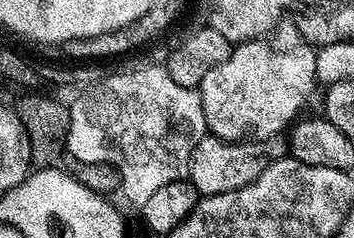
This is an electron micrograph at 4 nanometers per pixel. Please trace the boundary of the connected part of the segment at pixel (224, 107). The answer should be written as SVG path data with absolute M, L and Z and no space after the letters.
M267 39L247 40L244 44L235 45L230 54L230 58L226 58L226 62L222 62L219 66L214 66L214 70L210 70L210 74L206 74L206 78L202 78L198 89L200 101L202 102L202 110L204 117L208 123L208 132L213 136L217 136L220 140L235 140L237 142L268 142L271 136L276 136L280 131L287 129L301 115L300 107L308 100L308 95L315 88L318 88L316 78L316 53L317 49L307 42L299 42L300 44L280 44L275 48L272 44L267 44Z

